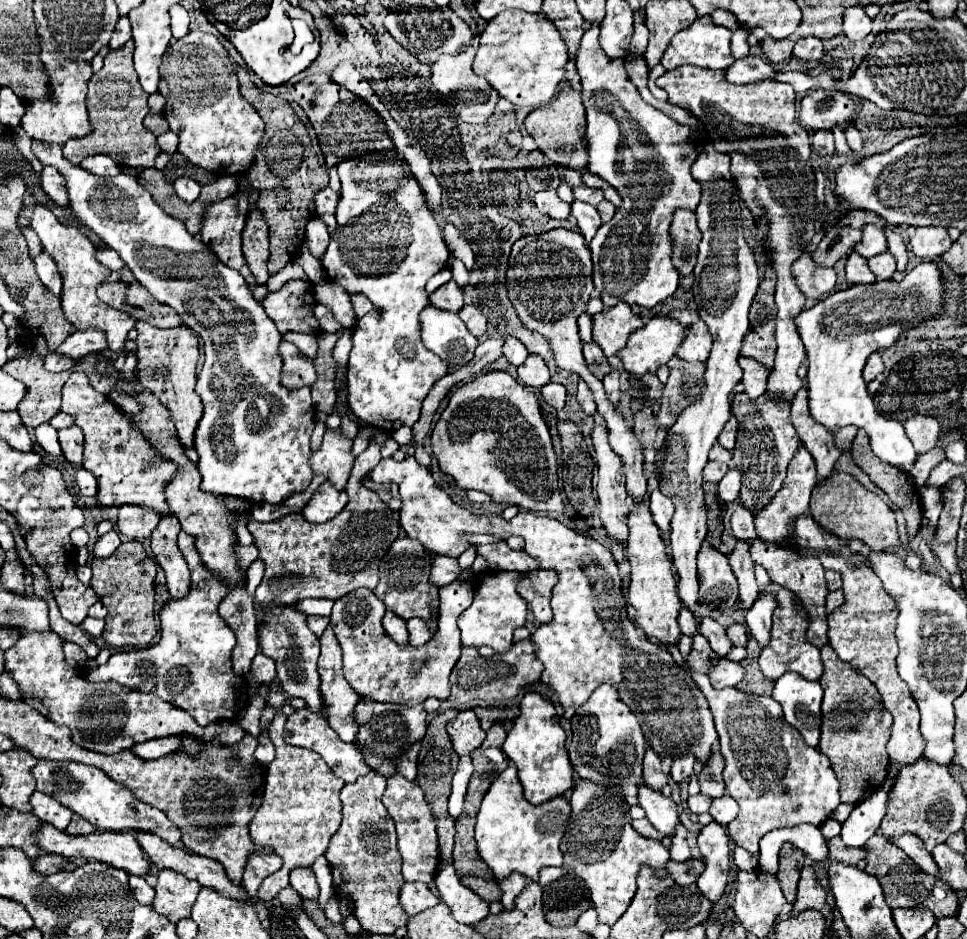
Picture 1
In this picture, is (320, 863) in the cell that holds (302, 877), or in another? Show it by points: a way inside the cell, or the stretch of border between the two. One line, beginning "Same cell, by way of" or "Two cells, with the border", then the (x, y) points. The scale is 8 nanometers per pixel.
Two cells, with the border (311, 867), (313, 869), (314, 875), (316, 876), (319, 885), (318, 899)

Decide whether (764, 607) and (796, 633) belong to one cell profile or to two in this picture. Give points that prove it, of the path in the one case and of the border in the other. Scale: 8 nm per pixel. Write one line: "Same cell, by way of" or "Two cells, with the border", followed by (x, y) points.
Two cells, with the border (760, 594), (773, 594), (777, 601), (777, 609), (774, 611), (773, 614), (771, 639), (768, 643), (768, 646), (764, 650), (761, 650)

